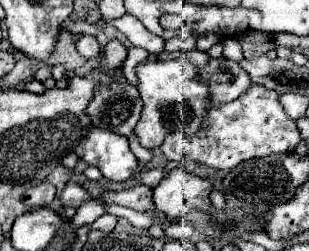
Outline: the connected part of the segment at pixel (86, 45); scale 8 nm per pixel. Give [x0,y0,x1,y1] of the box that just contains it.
[77,35,101,59]

